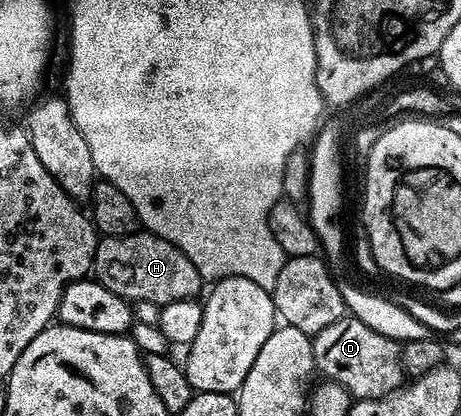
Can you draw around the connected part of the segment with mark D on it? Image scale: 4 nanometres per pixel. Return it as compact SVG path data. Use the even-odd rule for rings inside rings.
M344 314L333 326L325 326L312 339L313 358L320 377L336 380L341 386L347 388L347 392L355 400L380 400L382 396L388 396L390 392L396 392L405 383L405 373L401 366L401 354L399 353L400 341L385 338L385 334L377 334L377 330L369 330L365 322L357 317Z

